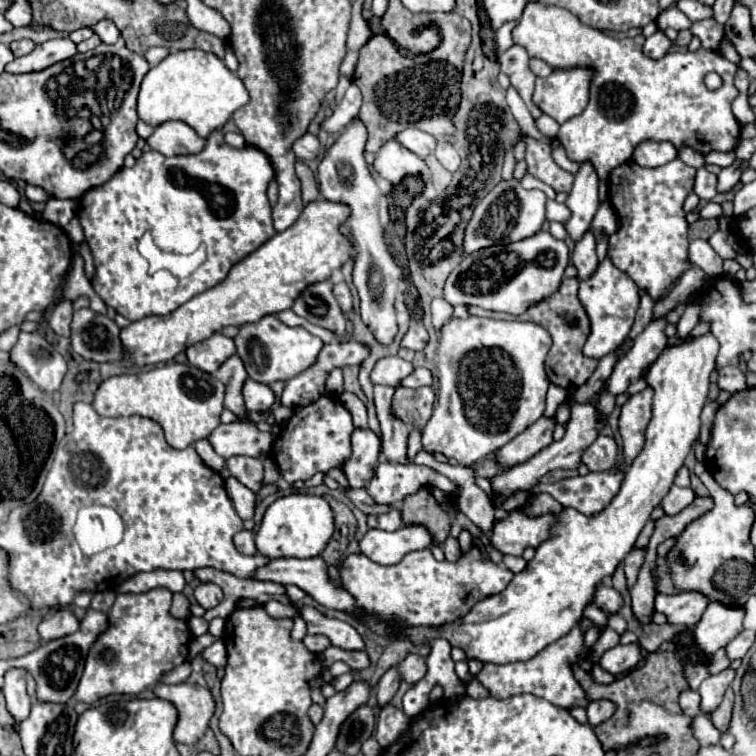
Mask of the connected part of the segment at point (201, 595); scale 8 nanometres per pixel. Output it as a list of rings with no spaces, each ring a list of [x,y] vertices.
[[[200,583],[194,589],[194,597],[196,597],[200,607],[212,609],[212,607],[216,607],[222,601],[224,595],[222,595],[222,589],[218,585],[214,585],[214,583]]]

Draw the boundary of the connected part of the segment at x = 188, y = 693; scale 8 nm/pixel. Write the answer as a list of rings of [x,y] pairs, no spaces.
[[[178,683],[178,685],[156,685],[154,687],[156,697],[168,699],[178,709],[178,725],[174,729],[174,741],[184,745],[198,743],[208,723],[216,711],[216,701],[210,693],[210,689],[190,683]]]

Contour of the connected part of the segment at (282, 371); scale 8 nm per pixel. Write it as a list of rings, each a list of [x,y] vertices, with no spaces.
[[[266,315],[258,323],[242,325],[234,341],[238,347],[238,355],[248,371],[248,377],[266,385],[296,377],[316,361],[316,355],[324,347],[324,341],[320,337],[308,333],[302,327],[286,327],[274,315]]]

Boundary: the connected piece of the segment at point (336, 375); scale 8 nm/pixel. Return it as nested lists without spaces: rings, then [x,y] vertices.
[[[334,369],[326,381],[326,397],[342,395],[342,369]]]

